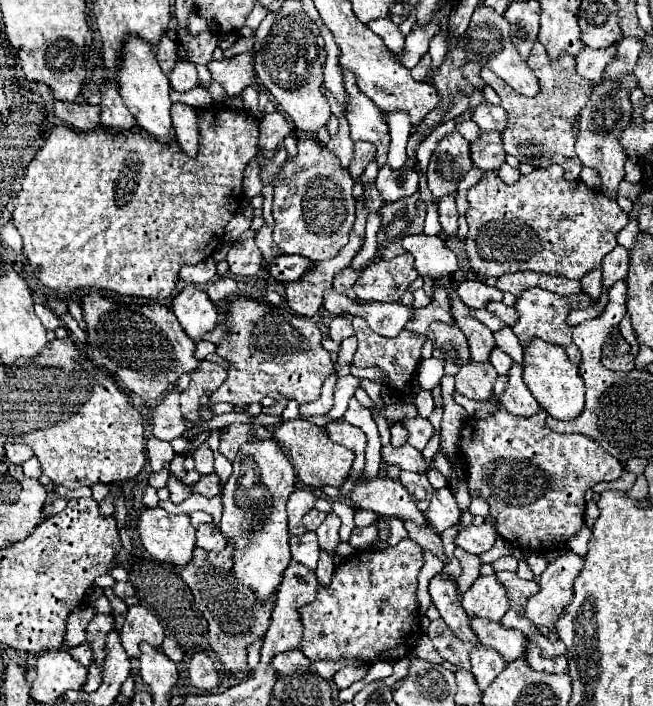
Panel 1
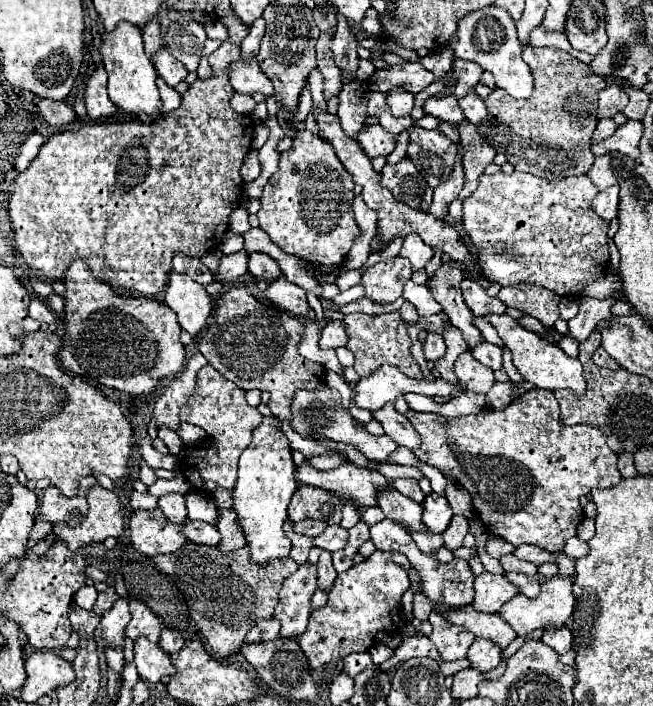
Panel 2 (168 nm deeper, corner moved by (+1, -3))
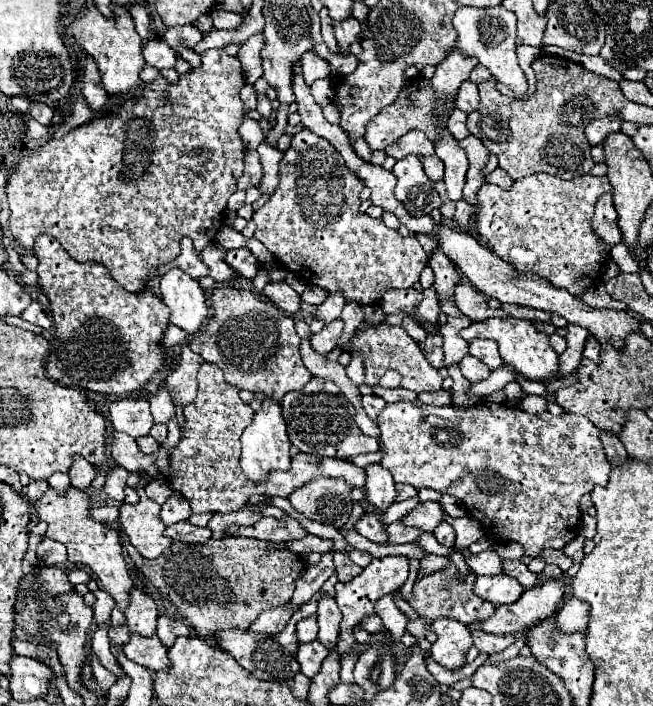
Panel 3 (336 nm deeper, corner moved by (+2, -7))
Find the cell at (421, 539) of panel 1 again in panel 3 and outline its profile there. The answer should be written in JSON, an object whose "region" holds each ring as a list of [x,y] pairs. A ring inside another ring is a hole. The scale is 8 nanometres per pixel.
{"region":[[[378,463],[366,465],[364,471],[366,471],[368,501],[374,507],[378,507],[380,511],[386,511],[394,503],[394,495],[396,495],[396,487],[394,487],[394,479],[392,479],[390,471],[386,471]]]}

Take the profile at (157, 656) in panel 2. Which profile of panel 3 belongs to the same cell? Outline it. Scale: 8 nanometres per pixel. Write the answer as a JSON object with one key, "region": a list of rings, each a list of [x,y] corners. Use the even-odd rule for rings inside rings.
{"region":[[[130,635],[130,641],[122,647],[126,657],[150,671],[164,671],[170,669],[168,651],[164,643],[158,639],[158,635],[142,637],[142,635]]]}

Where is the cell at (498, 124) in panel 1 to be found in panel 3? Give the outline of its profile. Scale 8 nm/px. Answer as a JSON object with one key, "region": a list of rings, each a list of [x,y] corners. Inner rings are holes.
{"region":[[[464,81],[456,93],[456,105],[458,109],[472,113],[478,109],[478,89],[472,81]]]}

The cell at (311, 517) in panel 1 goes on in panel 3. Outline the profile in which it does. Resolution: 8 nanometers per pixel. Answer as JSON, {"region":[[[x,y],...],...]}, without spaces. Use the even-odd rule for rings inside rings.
{"region":[[[262,517],[258,523],[244,527],[244,525],[236,525],[236,527],[228,527],[226,535],[230,537],[254,537],[254,539],[262,539],[262,541],[270,541],[270,543],[286,543],[286,541],[296,541],[306,537],[306,531],[300,527],[300,523],[292,517]]]}

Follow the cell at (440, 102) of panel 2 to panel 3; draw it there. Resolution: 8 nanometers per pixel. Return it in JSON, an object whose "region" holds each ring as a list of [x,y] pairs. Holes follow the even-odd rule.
{"region":[[[454,109],[452,111],[452,115],[450,115],[450,119],[448,119],[448,131],[450,131],[450,135],[456,139],[456,141],[462,141],[464,137],[468,137],[470,133],[468,133],[468,127],[466,127],[466,113],[464,111],[460,111],[460,109]]]}

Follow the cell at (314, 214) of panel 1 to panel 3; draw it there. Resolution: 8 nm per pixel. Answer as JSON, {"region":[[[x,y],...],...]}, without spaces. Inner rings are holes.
{"region":[[[302,129],[292,137],[292,145],[280,163],[280,187],[252,217],[256,223],[254,237],[266,245],[284,269],[300,273],[306,283],[318,285],[328,293],[340,291],[346,301],[358,305],[378,305],[384,291],[412,287],[418,281],[420,271],[426,267],[428,255],[414,235],[402,237],[398,231],[388,229],[382,219],[372,219],[366,213],[360,213],[362,189],[362,179],[344,165],[340,153],[326,139],[314,135],[310,129]]]}

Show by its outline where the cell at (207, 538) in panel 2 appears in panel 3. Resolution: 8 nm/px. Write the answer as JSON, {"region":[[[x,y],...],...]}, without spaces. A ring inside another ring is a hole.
{"region":[[[180,521],[180,523],[174,523],[170,527],[166,527],[164,531],[166,537],[174,539],[174,541],[186,541],[186,543],[206,543],[210,537],[212,537],[212,531],[208,527],[196,527],[188,521]]]}

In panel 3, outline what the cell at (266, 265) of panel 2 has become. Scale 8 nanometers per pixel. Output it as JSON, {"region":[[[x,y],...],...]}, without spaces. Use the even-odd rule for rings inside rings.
{"region":[[[246,247],[226,251],[224,259],[226,259],[226,263],[228,263],[236,273],[240,273],[242,277],[248,277],[248,279],[252,279],[252,277],[256,275],[258,267],[260,267],[258,259],[256,259],[256,257],[250,253],[250,249],[246,249]]]}

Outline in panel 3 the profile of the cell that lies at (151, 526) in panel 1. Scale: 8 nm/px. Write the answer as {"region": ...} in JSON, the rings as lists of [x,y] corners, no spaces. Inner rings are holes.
{"region":[[[139,472],[143,482],[136,489],[140,500],[136,505],[120,505],[120,527],[130,537],[130,543],[138,549],[140,555],[146,559],[154,559],[162,555],[172,539],[164,537],[166,525],[160,521],[160,505],[148,499],[142,484],[149,484],[153,478],[146,473]]]}

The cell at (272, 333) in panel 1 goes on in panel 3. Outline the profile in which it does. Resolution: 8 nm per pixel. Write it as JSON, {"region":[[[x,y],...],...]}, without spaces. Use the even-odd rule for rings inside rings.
{"region":[[[216,287],[210,295],[210,309],[212,309],[212,315],[206,319],[208,323],[204,323],[200,331],[192,335],[188,347],[194,353],[198,353],[204,361],[218,365],[224,371],[224,377],[230,385],[253,393],[266,393],[268,397],[274,397],[274,399],[282,399],[288,391],[302,389],[308,383],[312,375],[300,359],[300,353],[298,353],[300,337],[294,331],[294,321],[282,309],[278,309],[272,301],[260,301],[260,297],[256,297],[252,291],[240,291],[234,287]]]}

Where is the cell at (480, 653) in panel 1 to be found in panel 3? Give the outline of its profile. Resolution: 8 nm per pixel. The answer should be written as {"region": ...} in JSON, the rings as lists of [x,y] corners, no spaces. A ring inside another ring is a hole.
{"region":[[[474,631],[472,639],[474,639],[474,645],[476,645],[478,651],[500,653],[506,647],[510,647],[516,637],[512,633],[510,635],[492,635],[492,633],[486,633],[486,631]]]}

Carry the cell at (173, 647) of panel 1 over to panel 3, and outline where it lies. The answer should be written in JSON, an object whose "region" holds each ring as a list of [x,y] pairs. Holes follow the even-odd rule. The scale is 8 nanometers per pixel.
{"region":[[[160,615],[158,617],[158,627],[156,627],[156,633],[160,637],[160,641],[166,645],[166,647],[172,647],[176,637],[180,635],[190,635],[190,627],[184,625],[180,619],[172,619],[172,617],[166,617],[166,615]]]}

